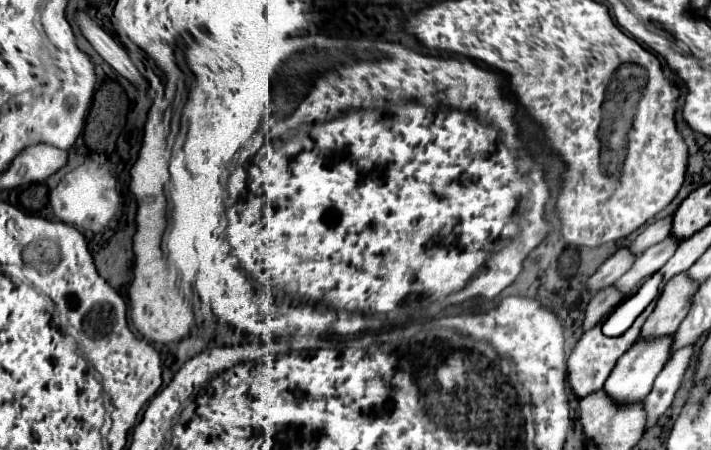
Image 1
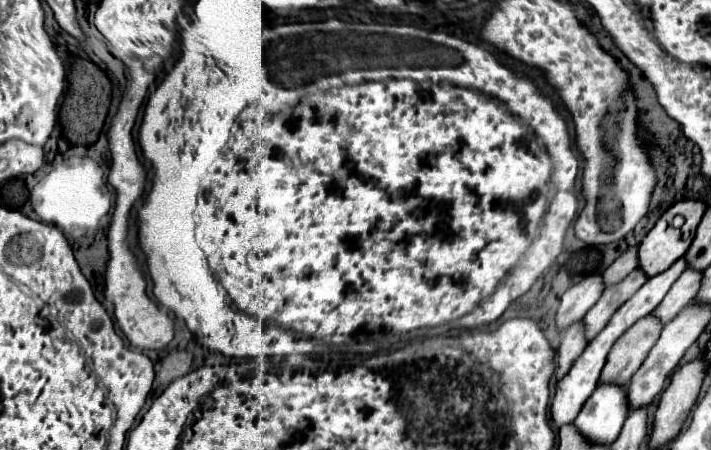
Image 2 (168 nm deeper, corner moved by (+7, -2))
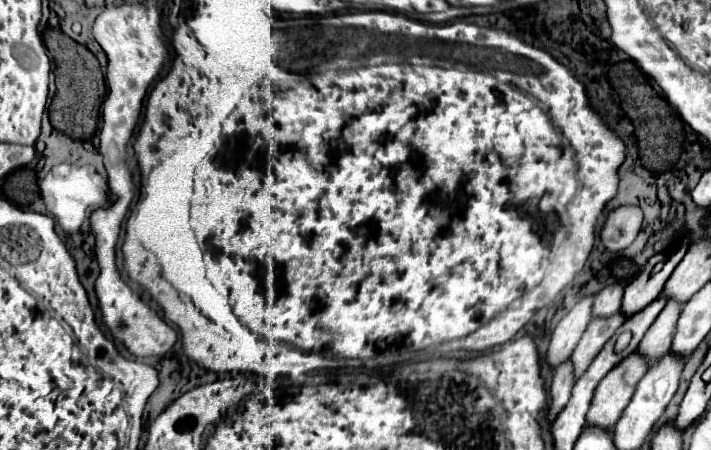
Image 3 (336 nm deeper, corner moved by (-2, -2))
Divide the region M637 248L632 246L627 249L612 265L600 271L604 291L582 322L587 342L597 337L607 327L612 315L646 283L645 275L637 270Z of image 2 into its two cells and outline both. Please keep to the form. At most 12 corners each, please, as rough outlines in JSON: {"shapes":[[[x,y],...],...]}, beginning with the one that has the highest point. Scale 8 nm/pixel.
{"shapes":[[[637,248],[627,249],[600,271],[605,287],[637,270]],[[634,270],[604,288],[582,322],[587,342],[607,327],[612,315],[646,283]]]}

